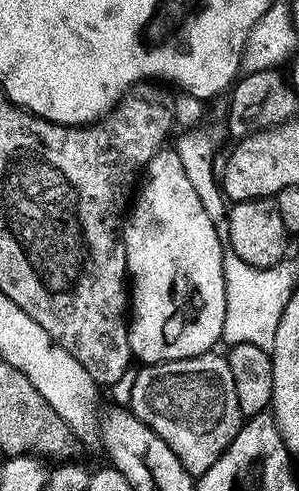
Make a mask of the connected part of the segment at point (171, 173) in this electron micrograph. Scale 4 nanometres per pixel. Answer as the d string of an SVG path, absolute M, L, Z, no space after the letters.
M163 149L157 151L148 161L144 172L144 178L136 191L136 198L128 211L128 218L124 223L122 241L126 245L126 269L128 272L128 283L132 288L132 314L128 319L128 330L130 332L130 354L139 364L149 365L151 363L167 363L173 359L190 359L194 355L204 355L211 350L214 342L218 343L222 338L222 326L225 315L225 289L224 289L224 239L214 228L215 217L200 203L199 194L191 184L191 179L184 173L183 162L174 149Z

